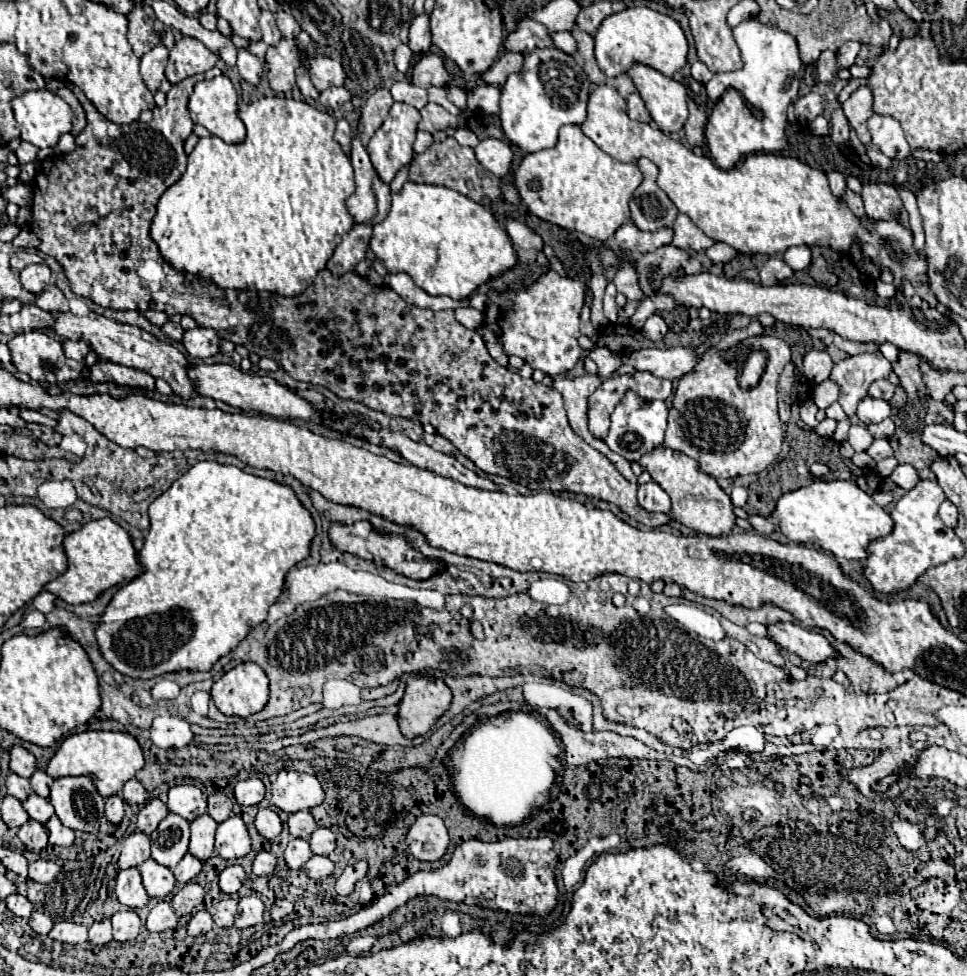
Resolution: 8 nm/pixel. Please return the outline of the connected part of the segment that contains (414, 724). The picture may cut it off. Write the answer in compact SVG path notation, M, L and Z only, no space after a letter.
M408 677L404 697L398 705L398 727L404 737L426 735L450 707L450 689L442 679Z

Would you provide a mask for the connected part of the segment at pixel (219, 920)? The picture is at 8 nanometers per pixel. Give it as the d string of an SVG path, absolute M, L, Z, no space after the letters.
M228 897L228 899L222 899L220 903L214 905L212 909L212 919L218 927L232 927L234 925L234 915L236 915L236 905L238 901Z

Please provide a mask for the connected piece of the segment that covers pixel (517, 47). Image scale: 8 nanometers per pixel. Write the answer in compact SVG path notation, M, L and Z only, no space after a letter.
M520 19L516 29L512 33L508 33L506 41L504 41L504 49L506 51L514 51L514 53L524 53L526 49L536 49L536 47L554 47L554 43L550 41L550 33L542 23L536 23L532 19Z

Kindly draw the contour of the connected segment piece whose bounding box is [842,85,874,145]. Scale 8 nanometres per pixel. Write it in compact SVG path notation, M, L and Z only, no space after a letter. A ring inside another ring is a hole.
M862 85L858 87L844 103L842 103L842 109L844 109L844 115L850 123L850 127L856 131L858 139L868 145L870 143L870 133L868 133L868 127L866 127L866 121L872 117L872 91L870 87Z

